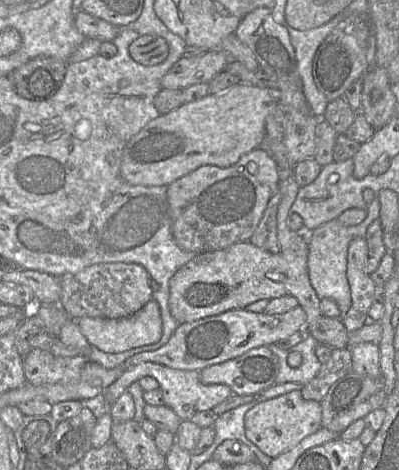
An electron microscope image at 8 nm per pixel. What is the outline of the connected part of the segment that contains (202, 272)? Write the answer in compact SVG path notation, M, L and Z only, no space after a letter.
M249 241L228 248L197 254L182 266L170 280L169 308L180 323L192 322L219 315L232 309L243 309L261 299L275 299L290 295L295 297L306 313L307 330L319 343L342 349L348 346L348 332L341 318L322 314L316 291L309 279L308 245L304 243L297 255L270 253Z

